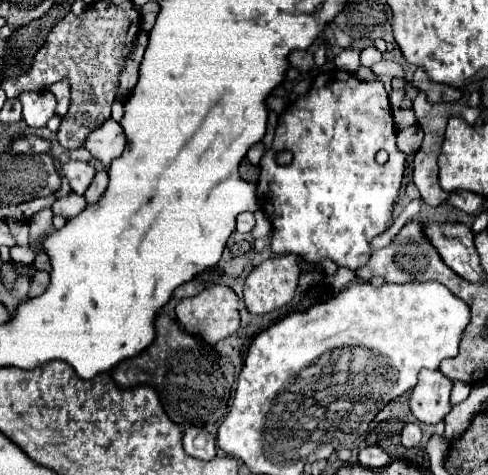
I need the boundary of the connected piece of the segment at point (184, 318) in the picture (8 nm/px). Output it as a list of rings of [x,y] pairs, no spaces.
[[[210,285],[202,293],[182,299],[176,307],[176,317],[178,317],[178,323],[186,327],[186,331],[202,337],[210,345],[216,345],[220,339],[230,337],[240,327],[238,301],[240,297],[234,293],[234,289],[226,285]]]

